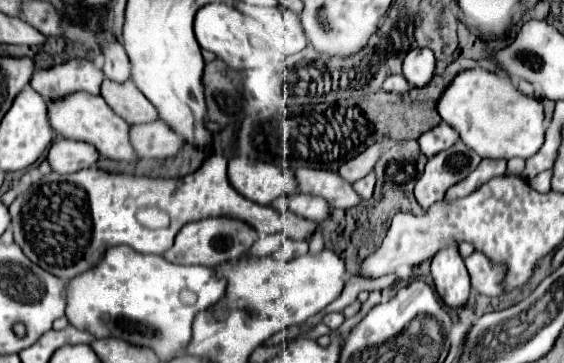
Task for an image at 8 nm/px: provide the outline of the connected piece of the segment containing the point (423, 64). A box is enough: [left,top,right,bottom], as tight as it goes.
[402,47,434,85]

